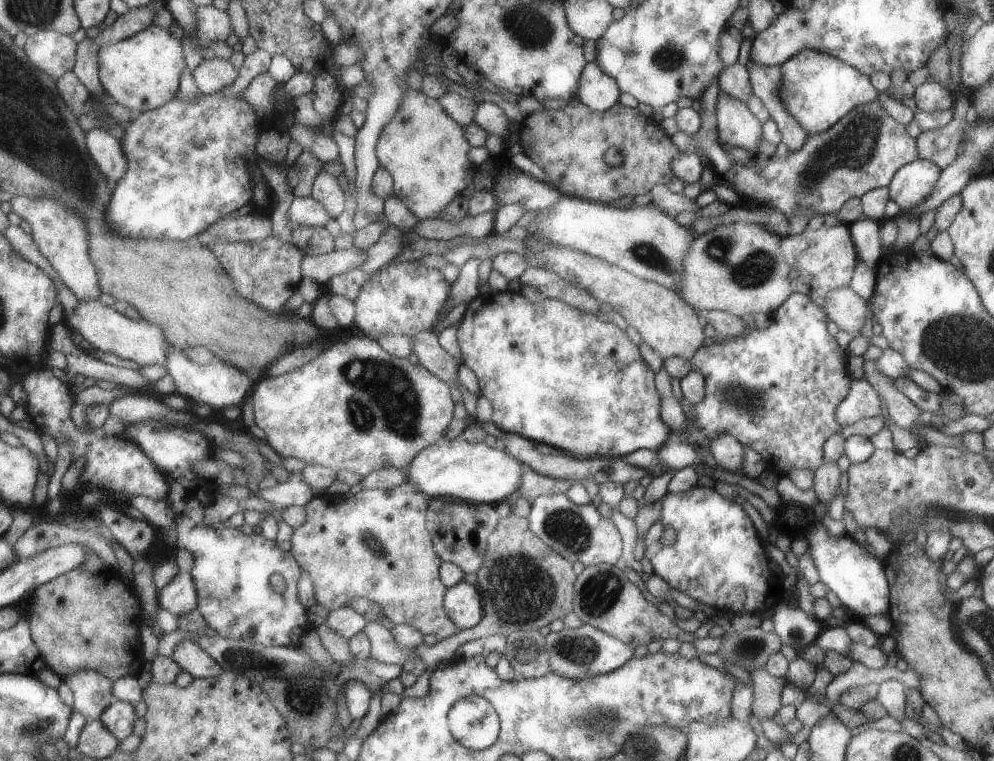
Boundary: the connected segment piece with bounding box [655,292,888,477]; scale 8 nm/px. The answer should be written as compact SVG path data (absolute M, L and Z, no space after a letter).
M794 292L789 298L787 298L787 300L785 300L785 302L783 302L782 305L779 305L779 308L771 317L769 317L769 325L765 330L751 326L751 330L744 335L725 337L722 341L705 343L695 350L689 361L693 364L693 368L703 375L704 395L693 405L693 413L691 414L691 417L684 418L682 431L671 431L667 440L655 450L657 460L660 464L663 465L665 469L677 471L688 466L694 466L693 462L697 462L697 458L699 458L697 455L699 440L709 443L709 441L712 441L720 434L728 434L735 438L735 440L738 440L743 446L749 446L751 450L755 450L755 452L759 453L762 456L767 471L775 473L779 477L783 475L787 476L792 470L807 469L814 471L816 468L819 468L819 465L823 462L822 446L827 438L829 438L829 435L840 434L845 438L850 437L851 435L861 435L862 437L869 438L872 434L879 432L883 426L888 424L880 413L878 416L859 420L853 420L848 416L844 424L839 424L835 416L835 409L848 393L853 378L848 372L847 360L841 360L842 352L838 348L835 339L831 337L825 329L827 321L828 318L821 307L815 306L808 296Z

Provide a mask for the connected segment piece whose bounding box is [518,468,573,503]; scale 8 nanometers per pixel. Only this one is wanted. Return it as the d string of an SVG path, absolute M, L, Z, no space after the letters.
M523 468L518 489L522 494L521 497L530 503L534 498L541 495L564 493L572 484L573 481L554 479L537 474L529 468Z

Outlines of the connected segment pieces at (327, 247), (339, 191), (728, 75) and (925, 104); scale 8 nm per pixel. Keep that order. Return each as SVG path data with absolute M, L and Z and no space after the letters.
M295 225L291 242L307 255L324 255L335 250L335 238L325 227Z
M321 170L314 180L311 196L322 202L323 206L326 206L332 218L341 216L341 213L345 210L345 204L347 204L345 195L337 177Z
M739 63L728 65L717 75L718 89L728 97L736 98L746 104L752 94L752 84L748 77L748 70Z
M925 80L914 87L912 94L917 111L933 112L951 109L954 105L952 94L937 81Z

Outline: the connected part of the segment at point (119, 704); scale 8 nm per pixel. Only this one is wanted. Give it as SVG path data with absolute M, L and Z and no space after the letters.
M118 700L102 712L100 719L122 741L135 733L138 717L135 704L129 701Z

